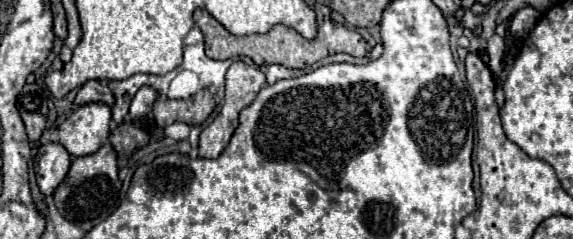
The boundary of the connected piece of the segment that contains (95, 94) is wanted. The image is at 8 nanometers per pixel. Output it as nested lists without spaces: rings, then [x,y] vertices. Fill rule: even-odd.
[[[88,80],[78,90],[78,94],[74,98],[74,104],[82,106],[82,104],[90,104],[90,102],[100,102],[100,104],[108,104],[108,106],[114,104],[114,96],[108,90],[108,86],[106,86],[104,80]]]

